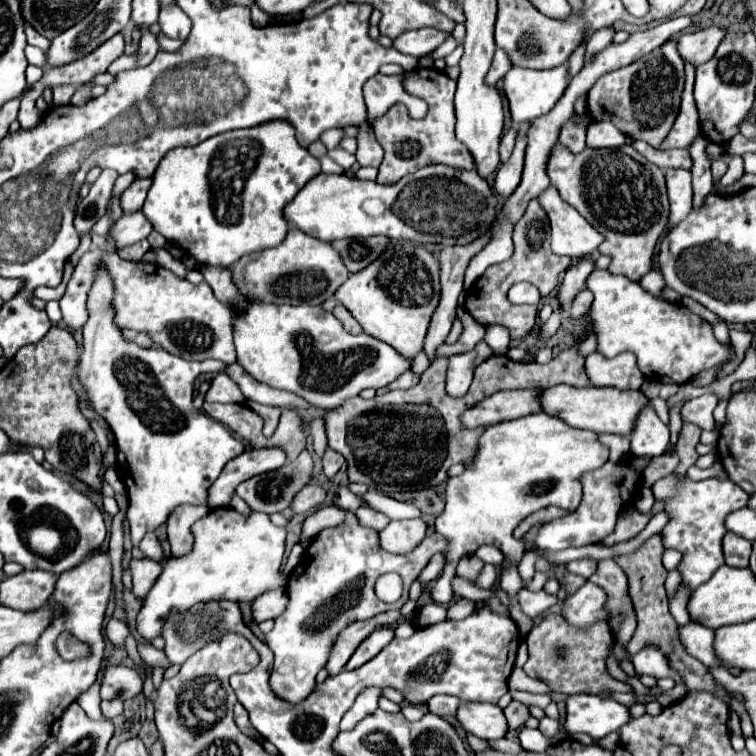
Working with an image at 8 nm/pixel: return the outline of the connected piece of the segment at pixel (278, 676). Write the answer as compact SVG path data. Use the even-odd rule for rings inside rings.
M344 510L346 518L338 526L324 528L306 548L300 564L288 578L290 604L266 634L266 644L274 652L274 668L270 674L270 688L286 702L302 702L314 690L316 674L324 668L334 636L356 620L372 618L386 610L400 610L408 600L410 584L418 578L422 568L438 552L448 552L448 540L440 534L428 534L420 546L408 554L388 554L380 550L380 538L374 528L362 526L352 510ZM368 572L396 572L404 580L404 594L394 604L384 604L374 596L374 582ZM372 606L372 608L358 608Z

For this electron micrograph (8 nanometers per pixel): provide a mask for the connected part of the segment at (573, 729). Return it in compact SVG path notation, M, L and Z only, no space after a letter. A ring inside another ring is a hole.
M576 694L566 700L566 722L564 730L568 734L584 732L600 740L610 732L618 732L630 720L626 706L606 696Z

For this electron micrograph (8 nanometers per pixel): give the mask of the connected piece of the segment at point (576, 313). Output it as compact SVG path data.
M588 288L580 290L580 294L576 294L576 298L572 300L570 308L568 308L568 314L572 318L582 318L588 310L590 310L590 304L592 304L592 292Z

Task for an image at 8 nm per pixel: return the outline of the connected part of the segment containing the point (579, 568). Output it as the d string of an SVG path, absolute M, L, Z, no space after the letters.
M574 560L574 562L568 562L566 564L566 572L570 574L578 574L582 578L590 578L594 572L596 572L596 560Z

